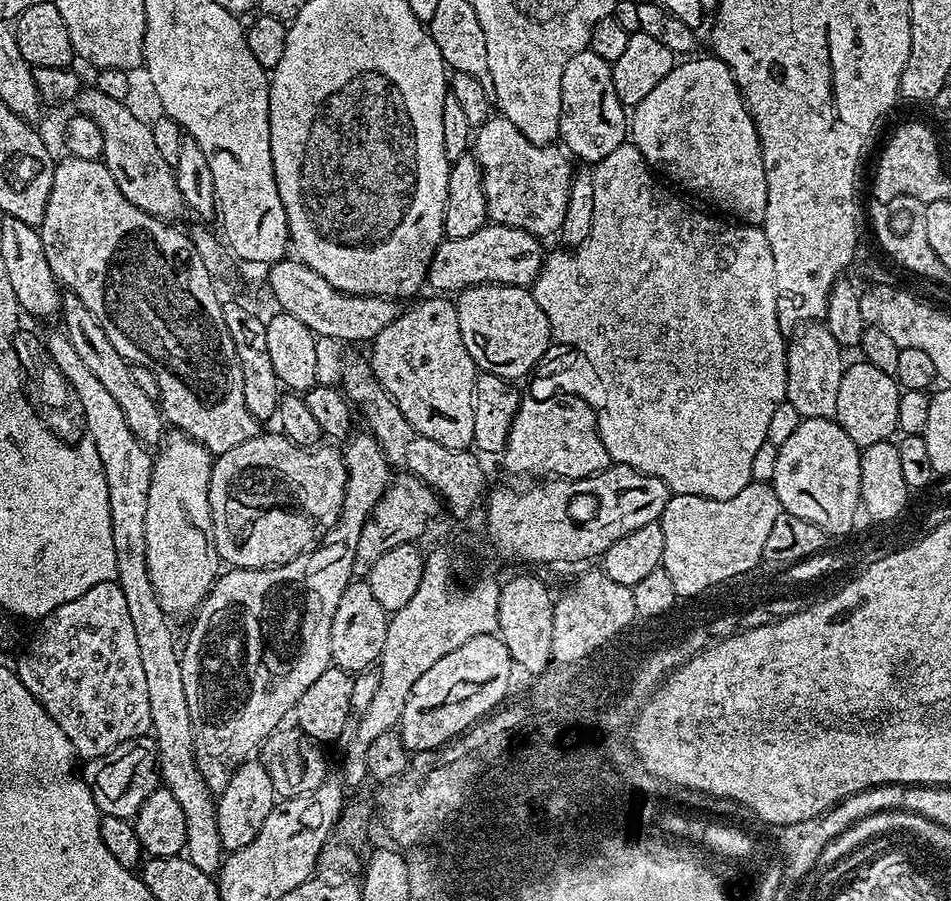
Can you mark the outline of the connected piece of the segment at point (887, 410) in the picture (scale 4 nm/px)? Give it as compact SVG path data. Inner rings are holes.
M867 362L849 363L842 374L842 383L838 386L838 410L834 417L850 434L857 448L863 450L874 446L874 442L892 440L898 432L898 402L902 391L895 376L878 370L878 366Z

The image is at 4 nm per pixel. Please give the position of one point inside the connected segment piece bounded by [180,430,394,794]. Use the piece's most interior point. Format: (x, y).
(262, 639)

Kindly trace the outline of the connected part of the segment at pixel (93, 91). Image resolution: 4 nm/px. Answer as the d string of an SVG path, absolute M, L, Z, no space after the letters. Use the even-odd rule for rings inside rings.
M94 86L81 89L74 101L77 110L92 120L102 139L101 157L119 190L134 206L146 210L151 216L163 220L175 220L184 210L184 200L178 190L173 165L163 161L162 154L155 148L151 125L133 117L124 101L107 97Z

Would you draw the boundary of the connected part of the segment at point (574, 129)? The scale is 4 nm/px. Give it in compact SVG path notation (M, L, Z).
M590 50L574 54L562 70L562 114L559 139L573 157L595 166L606 154L618 150L630 132L630 116L624 103L614 94L611 63Z

